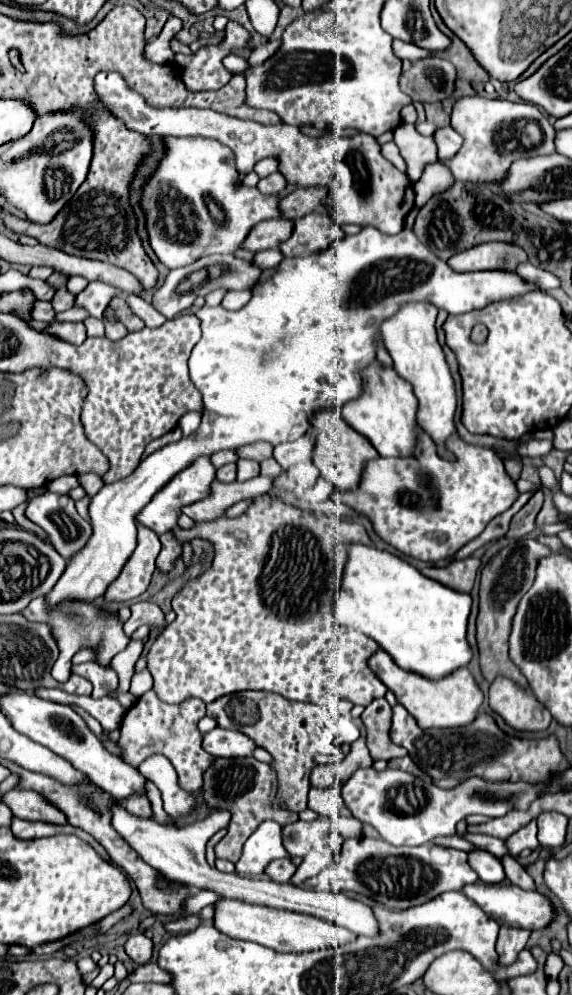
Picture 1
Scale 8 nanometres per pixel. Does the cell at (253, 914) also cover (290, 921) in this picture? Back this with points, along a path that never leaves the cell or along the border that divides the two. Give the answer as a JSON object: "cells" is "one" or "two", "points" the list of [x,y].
{"cells":"one","points":[[270,928]]}

